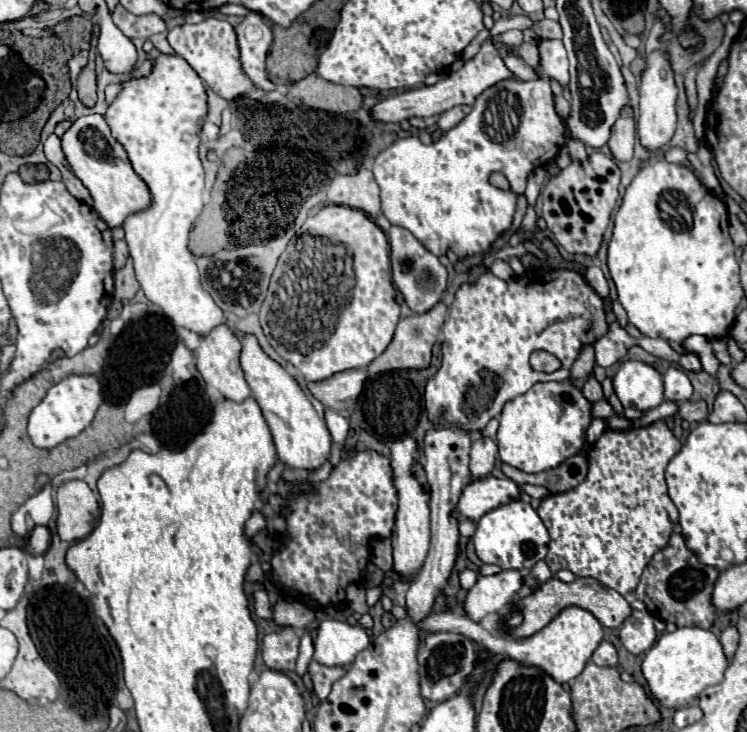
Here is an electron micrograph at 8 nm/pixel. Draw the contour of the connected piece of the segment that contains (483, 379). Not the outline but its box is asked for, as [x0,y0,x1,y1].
[424,269,610,431]

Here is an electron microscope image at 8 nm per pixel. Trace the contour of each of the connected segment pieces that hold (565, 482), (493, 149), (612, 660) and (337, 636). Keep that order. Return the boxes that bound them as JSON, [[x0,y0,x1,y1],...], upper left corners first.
[[502,453,588,493],[372,39,568,257],[592,641,618,667],[314,619,370,667]]

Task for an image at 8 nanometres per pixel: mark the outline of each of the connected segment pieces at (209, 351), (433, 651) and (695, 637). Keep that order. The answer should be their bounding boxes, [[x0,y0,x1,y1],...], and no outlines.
[[196,323,252,401],[418,631,476,703],[642,627,728,709]]

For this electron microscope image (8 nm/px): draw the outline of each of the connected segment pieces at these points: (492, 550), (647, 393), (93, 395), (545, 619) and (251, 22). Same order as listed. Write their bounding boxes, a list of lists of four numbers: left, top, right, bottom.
[[472,501,548,571],[612,361,664,411],[28,375,104,449],[514,577,632,637],[236,13,278,91]]

